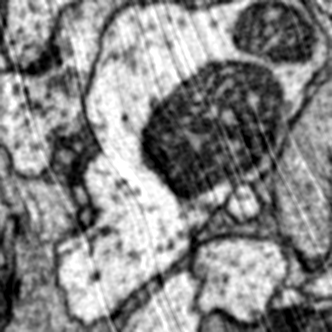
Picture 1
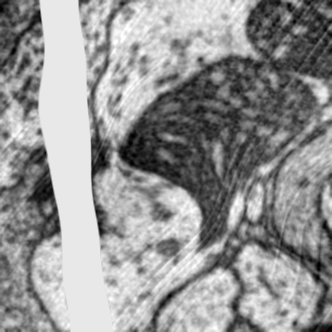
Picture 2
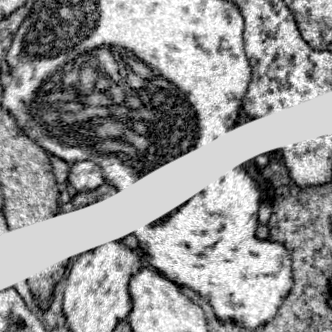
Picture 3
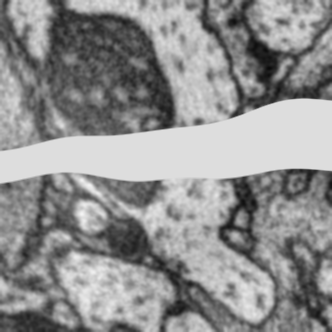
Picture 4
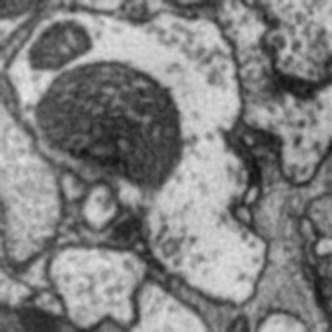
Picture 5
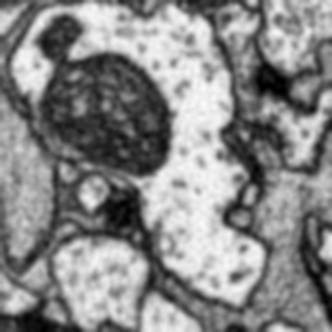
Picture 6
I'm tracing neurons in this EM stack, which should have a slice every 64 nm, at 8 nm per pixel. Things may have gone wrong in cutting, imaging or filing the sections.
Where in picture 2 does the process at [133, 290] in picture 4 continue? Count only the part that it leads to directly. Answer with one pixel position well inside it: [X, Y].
[281, 287]

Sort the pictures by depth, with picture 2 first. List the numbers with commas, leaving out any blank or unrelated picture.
2, 3, 1, 5, 6, 4

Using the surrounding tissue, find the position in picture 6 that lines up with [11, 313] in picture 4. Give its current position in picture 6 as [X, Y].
[13, 312]

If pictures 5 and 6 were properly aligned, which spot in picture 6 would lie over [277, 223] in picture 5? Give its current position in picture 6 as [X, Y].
[286, 225]

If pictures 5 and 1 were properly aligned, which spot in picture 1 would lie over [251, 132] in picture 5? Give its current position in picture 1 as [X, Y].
[80, 133]

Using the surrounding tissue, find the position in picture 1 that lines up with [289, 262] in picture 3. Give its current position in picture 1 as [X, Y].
[55, 261]

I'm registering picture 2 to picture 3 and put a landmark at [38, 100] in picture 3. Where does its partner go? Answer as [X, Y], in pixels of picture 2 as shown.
[309, 103]

